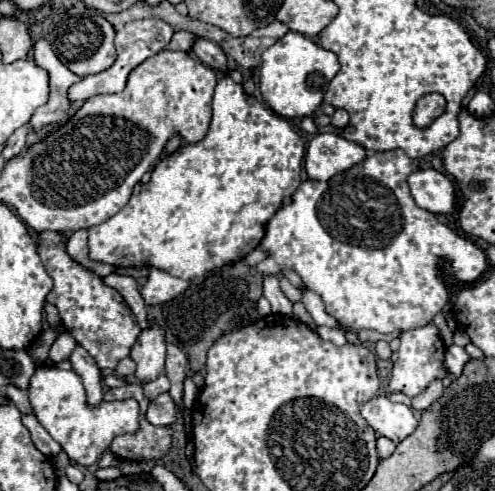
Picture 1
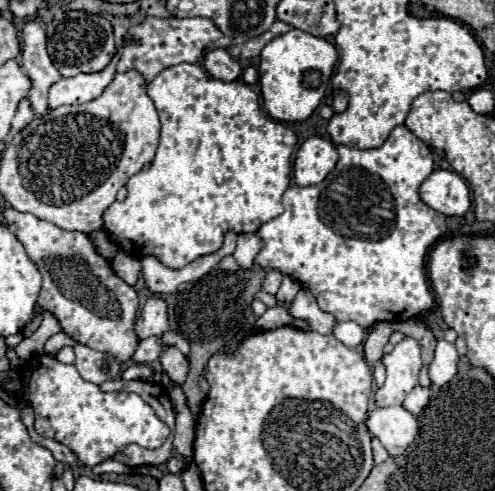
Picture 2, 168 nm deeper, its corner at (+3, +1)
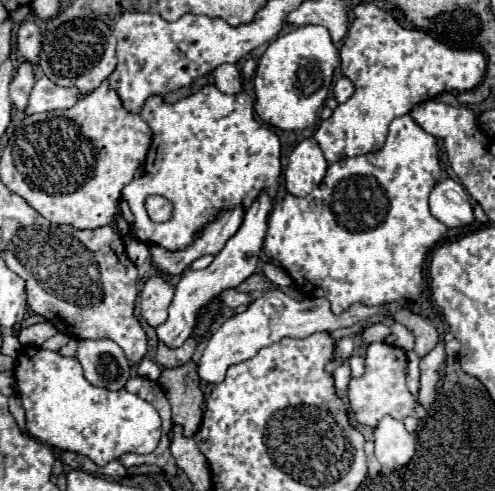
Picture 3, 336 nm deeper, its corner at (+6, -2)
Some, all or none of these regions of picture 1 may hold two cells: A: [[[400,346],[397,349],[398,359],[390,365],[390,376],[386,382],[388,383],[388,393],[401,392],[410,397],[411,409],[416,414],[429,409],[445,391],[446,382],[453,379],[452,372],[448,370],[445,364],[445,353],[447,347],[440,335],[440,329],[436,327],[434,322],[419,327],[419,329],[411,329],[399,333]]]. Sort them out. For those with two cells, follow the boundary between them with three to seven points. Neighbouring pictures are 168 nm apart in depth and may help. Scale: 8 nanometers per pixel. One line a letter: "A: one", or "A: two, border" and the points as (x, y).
A: two, border (446, 381), (436, 379), (422, 392), (411, 398)

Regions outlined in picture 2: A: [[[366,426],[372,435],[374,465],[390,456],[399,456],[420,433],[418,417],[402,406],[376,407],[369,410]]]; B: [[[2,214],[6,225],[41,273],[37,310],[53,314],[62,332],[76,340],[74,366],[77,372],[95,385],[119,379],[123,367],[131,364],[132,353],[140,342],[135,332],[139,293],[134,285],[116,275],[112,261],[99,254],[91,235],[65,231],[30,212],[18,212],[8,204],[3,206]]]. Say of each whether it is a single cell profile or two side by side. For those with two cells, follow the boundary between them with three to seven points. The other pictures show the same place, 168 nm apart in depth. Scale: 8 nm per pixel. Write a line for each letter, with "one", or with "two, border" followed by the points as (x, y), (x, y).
A: two, border (372, 437), (376, 437), (390, 455)
B: two, border (76, 343), (85, 343), (92, 349), (106, 351), (123, 366)

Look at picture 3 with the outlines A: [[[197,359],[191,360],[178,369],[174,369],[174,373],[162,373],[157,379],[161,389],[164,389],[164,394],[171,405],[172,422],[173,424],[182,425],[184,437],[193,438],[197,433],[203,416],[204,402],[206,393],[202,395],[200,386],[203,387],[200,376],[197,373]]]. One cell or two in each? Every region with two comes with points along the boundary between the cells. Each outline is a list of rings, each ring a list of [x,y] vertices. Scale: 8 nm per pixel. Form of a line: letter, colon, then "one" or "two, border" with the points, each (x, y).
A: one

